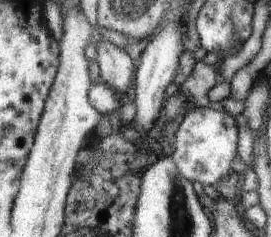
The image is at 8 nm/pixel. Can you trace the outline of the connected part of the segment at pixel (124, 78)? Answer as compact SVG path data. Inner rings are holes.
M103 38L95 45L98 62L99 75L108 87L118 93L126 93L132 87L134 77L134 63L126 50L123 50Z

